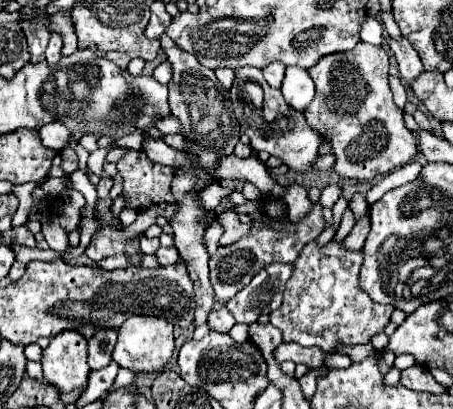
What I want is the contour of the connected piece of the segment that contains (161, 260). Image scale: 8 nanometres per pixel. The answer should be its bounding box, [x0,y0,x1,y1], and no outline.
[156,248,178,266]

